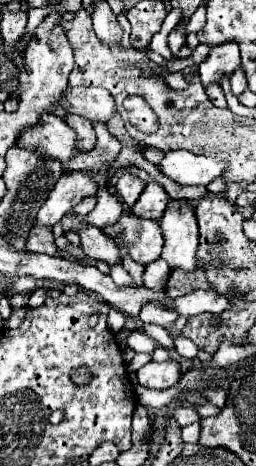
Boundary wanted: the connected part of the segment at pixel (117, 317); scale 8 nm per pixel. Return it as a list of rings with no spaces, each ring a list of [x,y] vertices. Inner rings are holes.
[[[111,308],[107,315],[108,327],[115,334],[124,327],[125,320],[126,316],[115,308]]]

